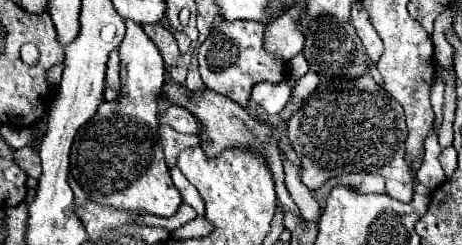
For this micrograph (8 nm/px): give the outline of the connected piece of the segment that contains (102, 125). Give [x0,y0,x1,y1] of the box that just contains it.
[70,19,182,217]

